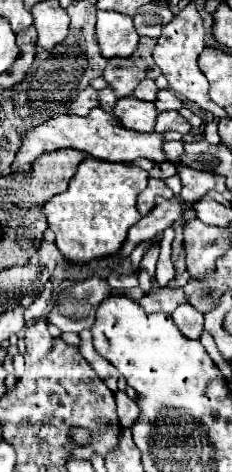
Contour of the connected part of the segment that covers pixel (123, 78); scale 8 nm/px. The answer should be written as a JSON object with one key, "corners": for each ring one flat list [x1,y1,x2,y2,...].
{"corners":[[142,36,136,52,132,56,108,60,108,66,102,76,108,82,108,86,114,88,118,98,130,96,136,90,136,86,140,84,140,80,160,76,160,68,152,60,154,46,156,46,154,38]]}

